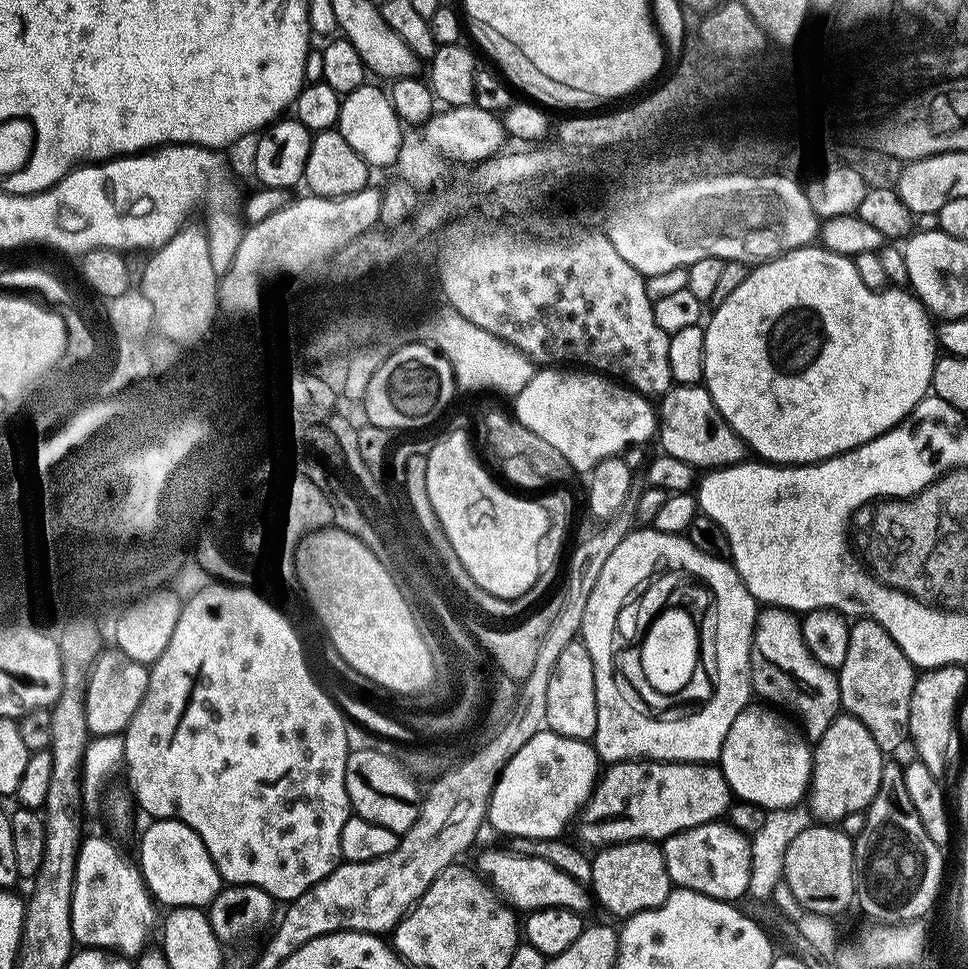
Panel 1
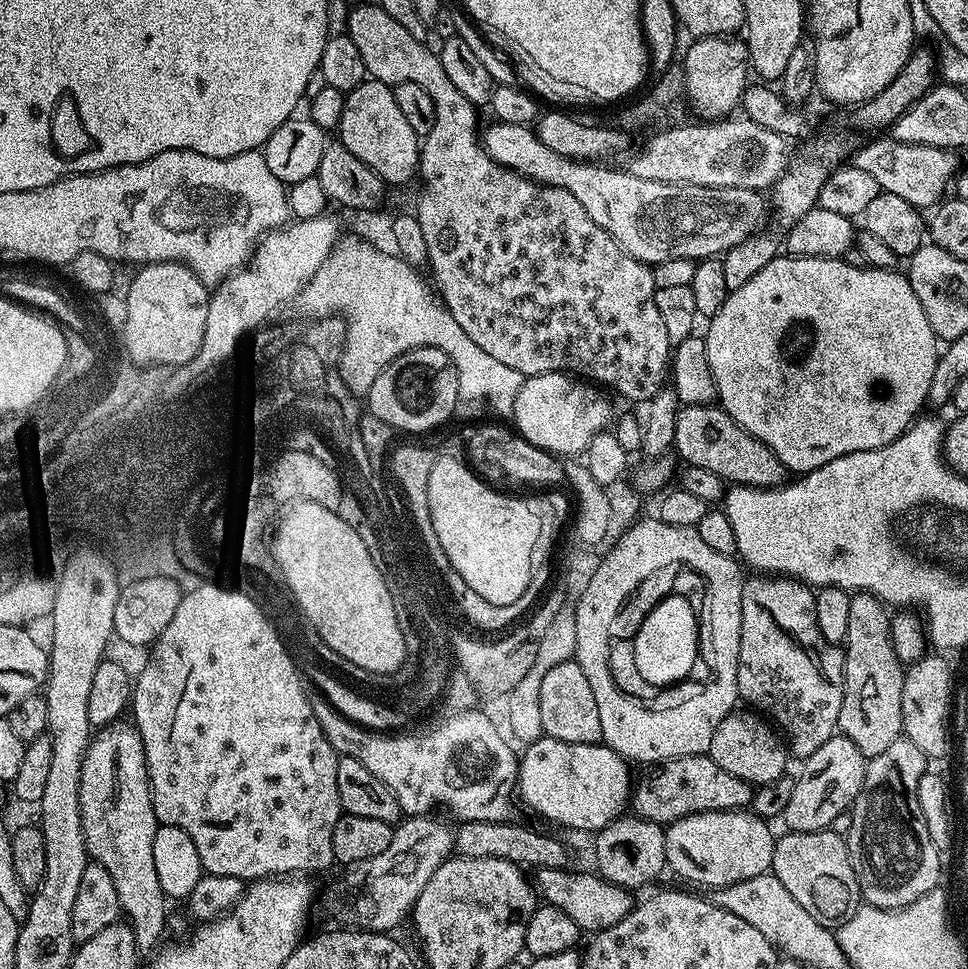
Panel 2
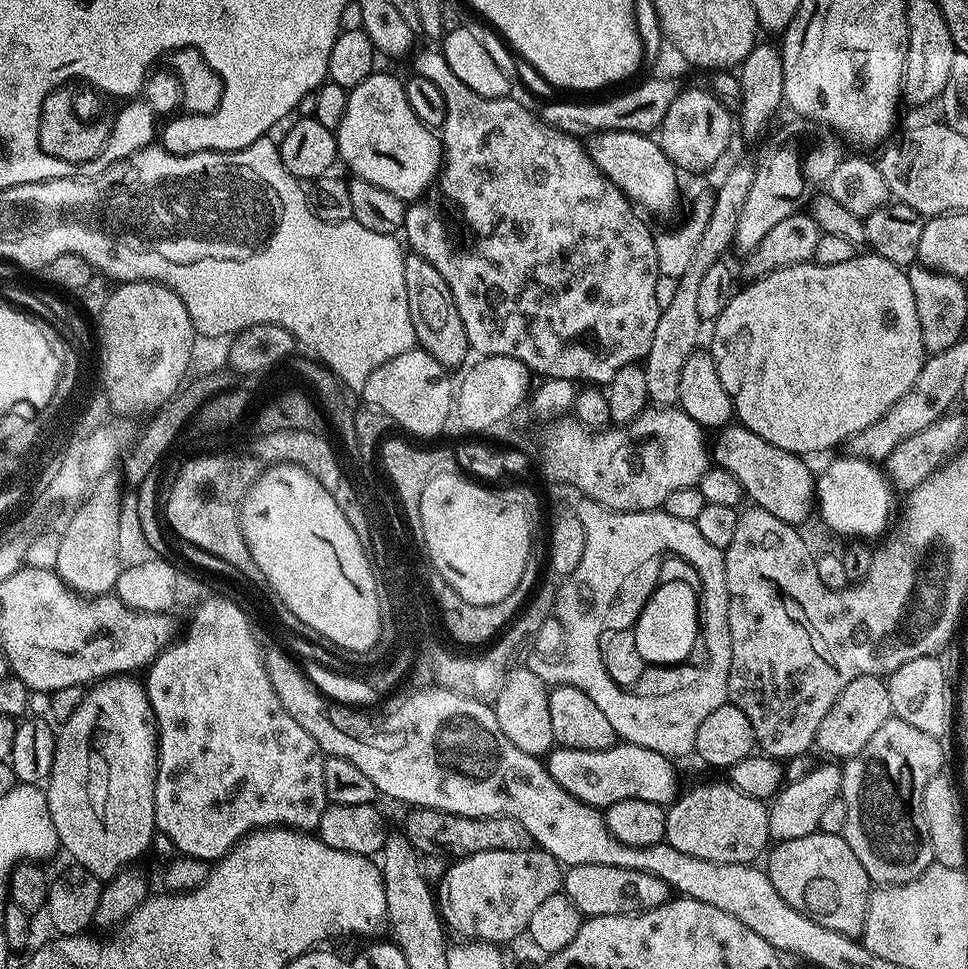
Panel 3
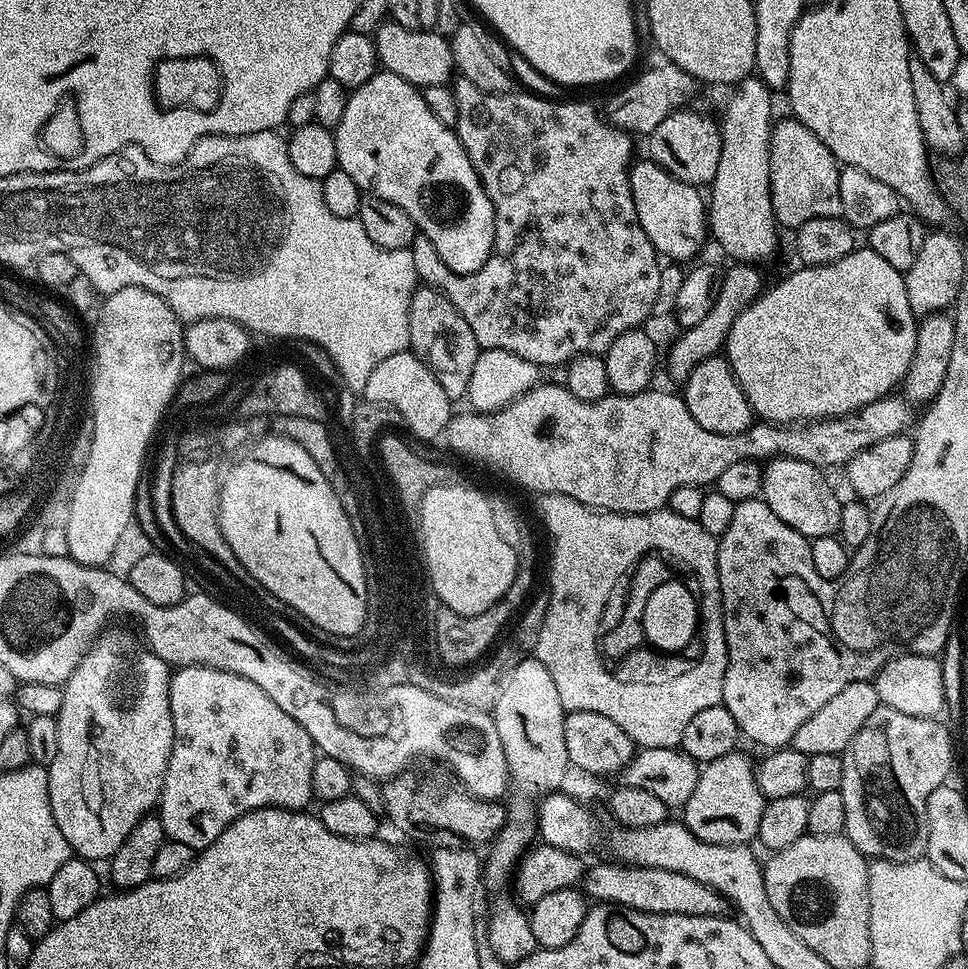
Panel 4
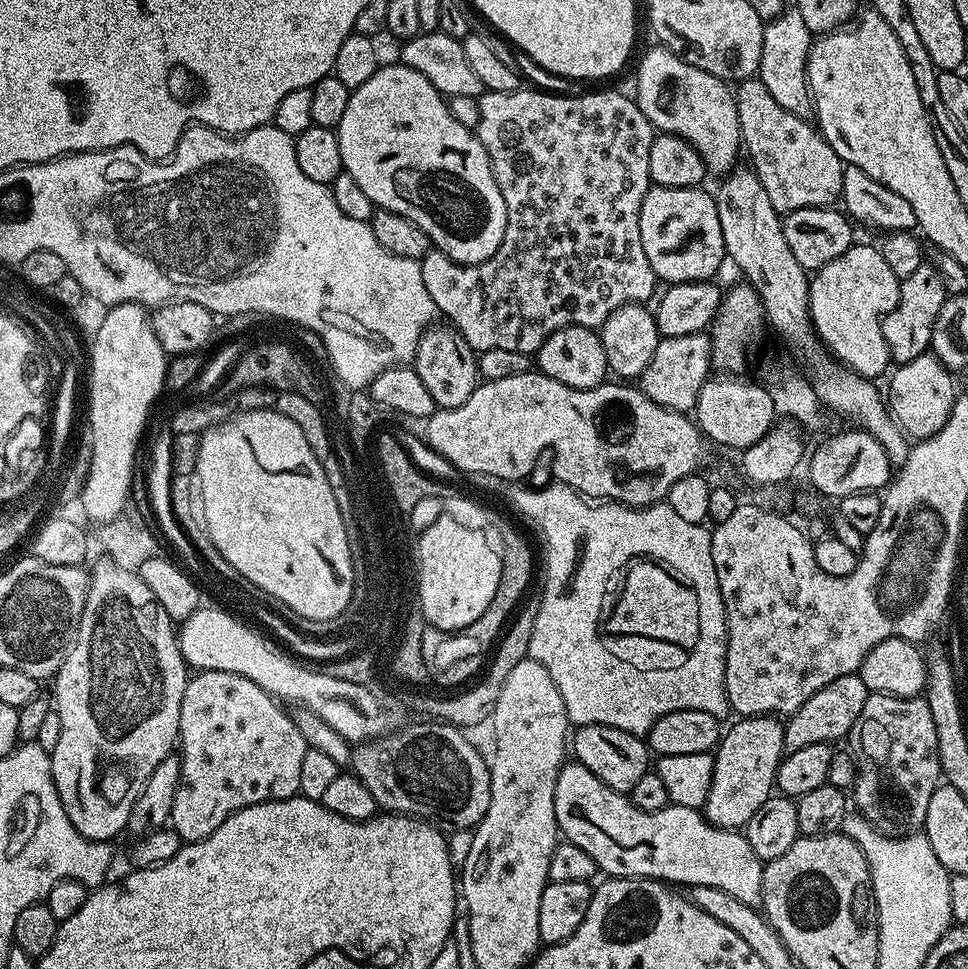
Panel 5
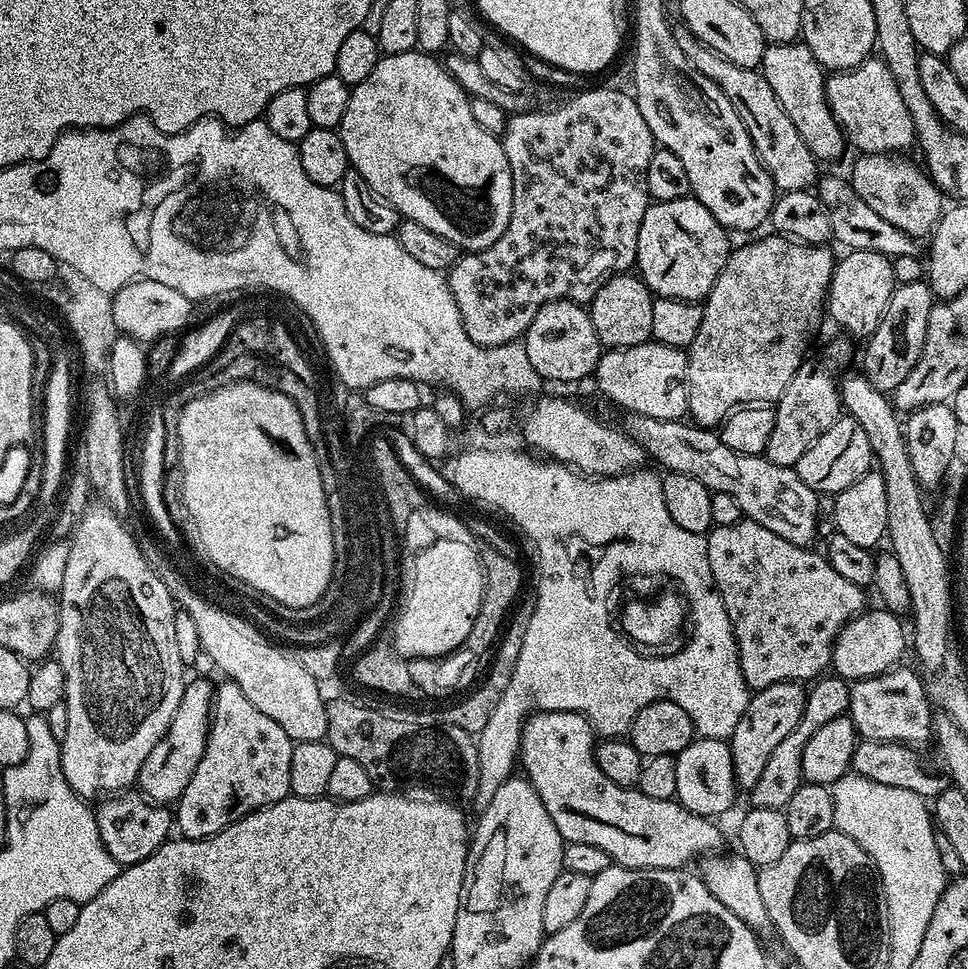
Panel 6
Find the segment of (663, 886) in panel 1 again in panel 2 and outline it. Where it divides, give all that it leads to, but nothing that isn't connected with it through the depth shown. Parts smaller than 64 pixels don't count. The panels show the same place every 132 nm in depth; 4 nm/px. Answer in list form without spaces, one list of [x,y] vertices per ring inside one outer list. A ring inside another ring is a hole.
[[[626,814],[610,821],[607,826],[595,833],[594,840],[596,840],[595,871],[611,884],[629,890],[637,890],[636,888],[642,887],[643,884],[658,879],[660,871],[665,871],[668,863],[664,828],[653,820],[644,820],[635,814]]]

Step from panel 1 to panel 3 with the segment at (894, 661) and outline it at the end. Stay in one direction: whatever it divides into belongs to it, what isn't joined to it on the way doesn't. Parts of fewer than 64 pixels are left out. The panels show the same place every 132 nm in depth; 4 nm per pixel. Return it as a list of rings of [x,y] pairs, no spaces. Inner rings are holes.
[[[859,676],[851,680],[836,695],[834,706],[822,718],[822,726],[816,731],[815,747],[821,748],[828,758],[851,758],[874,738],[878,726],[882,726],[892,716],[892,703],[887,683],[878,676]],[[840,756],[840,757],[836,757]]]

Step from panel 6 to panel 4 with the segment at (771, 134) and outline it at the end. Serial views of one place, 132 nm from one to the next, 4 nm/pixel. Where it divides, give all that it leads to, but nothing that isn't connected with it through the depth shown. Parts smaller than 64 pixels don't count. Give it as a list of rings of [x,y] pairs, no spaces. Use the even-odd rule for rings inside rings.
[[[787,119],[775,121],[770,141],[772,209],[777,225],[795,230],[814,218],[841,217],[839,161],[801,120]]]

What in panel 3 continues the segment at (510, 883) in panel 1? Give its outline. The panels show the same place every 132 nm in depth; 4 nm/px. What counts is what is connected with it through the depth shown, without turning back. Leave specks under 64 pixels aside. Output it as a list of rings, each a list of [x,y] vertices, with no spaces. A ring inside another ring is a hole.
[[[583,864],[571,866],[564,873],[562,891],[565,896],[578,906],[581,917],[605,916],[606,914],[631,914],[633,912],[649,912],[667,904],[670,889],[662,878],[654,878],[654,874],[646,874],[642,870],[626,870],[622,866],[598,866]]]

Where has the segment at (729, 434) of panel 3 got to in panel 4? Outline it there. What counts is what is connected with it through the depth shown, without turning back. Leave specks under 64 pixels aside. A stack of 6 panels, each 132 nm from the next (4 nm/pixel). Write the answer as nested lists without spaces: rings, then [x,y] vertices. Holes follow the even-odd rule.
[[[789,456],[772,458],[763,465],[764,486],[762,499],[764,503],[794,530],[809,538],[835,535],[841,524],[841,506],[843,501],[838,498],[830,486],[825,473],[810,462],[795,460]]]

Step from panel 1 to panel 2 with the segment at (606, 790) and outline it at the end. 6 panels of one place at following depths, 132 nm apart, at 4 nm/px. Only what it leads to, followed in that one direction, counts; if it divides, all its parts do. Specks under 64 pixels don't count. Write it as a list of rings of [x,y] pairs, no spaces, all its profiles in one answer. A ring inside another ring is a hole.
[[[705,754],[703,756],[683,756],[673,760],[665,760],[655,769],[653,776],[644,776],[635,781],[630,793],[630,808],[635,815],[644,820],[653,820],[656,824],[667,826],[683,816],[692,816],[696,812],[735,812],[751,805],[753,785],[748,781],[730,774],[730,770],[722,770],[718,762]]]

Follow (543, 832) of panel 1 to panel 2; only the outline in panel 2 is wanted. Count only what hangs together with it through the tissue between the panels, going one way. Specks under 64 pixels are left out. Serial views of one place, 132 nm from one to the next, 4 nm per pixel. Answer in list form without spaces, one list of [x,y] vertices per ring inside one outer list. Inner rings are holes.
[[[544,736],[541,739],[533,740],[527,745],[528,748],[518,760],[518,796],[524,799],[524,804],[532,812],[537,812],[540,816],[545,816],[552,824],[561,824],[564,828],[577,828],[580,832],[589,832],[595,834],[601,828],[607,826],[610,821],[617,819],[629,807],[630,793],[634,787],[633,777],[628,777],[628,768],[630,768],[629,761],[625,760],[623,756],[619,756],[614,749],[605,746],[603,743],[599,744],[575,744],[574,742],[562,742],[555,740],[549,736]]]

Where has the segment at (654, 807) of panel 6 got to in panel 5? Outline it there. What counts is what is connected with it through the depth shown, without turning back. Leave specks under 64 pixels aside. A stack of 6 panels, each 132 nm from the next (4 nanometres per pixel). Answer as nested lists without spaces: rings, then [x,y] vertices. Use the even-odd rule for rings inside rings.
[[[575,762],[565,763],[558,774],[558,782],[554,786],[554,814],[556,815],[556,826],[559,835],[563,837],[567,843],[574,846],[582,846],[582,850],[586,850],[586,854],[590,854],[590,858],[594,858],[597,869],[601,873],[607,874],[609,877],[615,878],[618,876],[634,876],[637,878],[647,878],[650,880],[662,880],[672,886],[715,886],[717,890],[726,890],[726,894],[734,894],[734,898],[738,898],[738,902],[746,902],[746,906],[751,908],[760,908],[764,891],[762,890],[762,878],[764,877],[764,864],[756,857],[754,850],[750,850],[750,842],[739,831],[731,828],[716,828],[710,821],[706,819],[703,811],[695,808],[687,808],[686,806],[678,806],[677,804],[669,803],[668,807],[658,810],[657,812],[647,812],[638,806],[632,804],[631,799],[623,792],[615,792],[610,790],[610,786],[606,786],[594,774],[590,774],[590,770],[586,770],[586,766]]]

